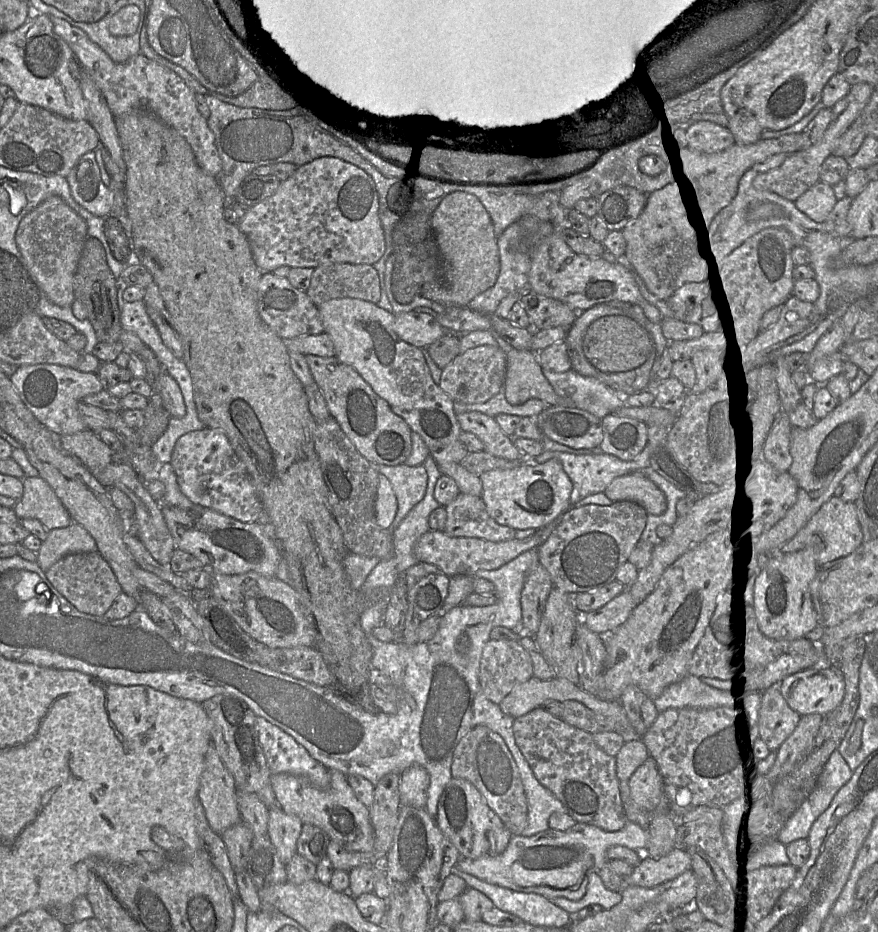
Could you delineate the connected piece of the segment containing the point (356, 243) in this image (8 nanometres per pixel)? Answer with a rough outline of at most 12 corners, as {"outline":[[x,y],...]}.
{"outline":[[298,167],[238,227],[263,273],[373,265],[373,180]]}

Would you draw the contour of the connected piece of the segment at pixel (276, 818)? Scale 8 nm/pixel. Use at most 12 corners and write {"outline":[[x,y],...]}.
{"outline":[[268,808],[268,835],[283,864],[297,853],[303,823]]}

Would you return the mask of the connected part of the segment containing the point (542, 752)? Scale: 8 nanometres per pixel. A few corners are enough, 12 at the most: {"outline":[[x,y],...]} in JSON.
{"outline":[[541,706],[513,733],[576,822],[627,819],[616,758]]}

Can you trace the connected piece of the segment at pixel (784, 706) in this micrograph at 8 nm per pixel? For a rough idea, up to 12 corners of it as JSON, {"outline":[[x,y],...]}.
{"outline":[[778,685],[761,694],[761,736],[778,750],[801,715]]}

